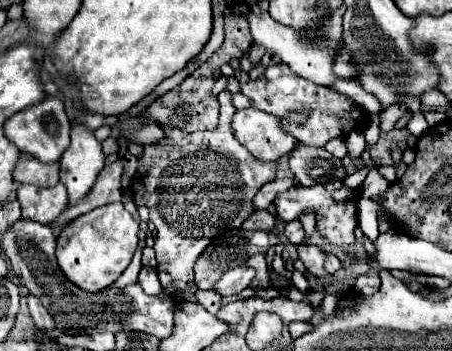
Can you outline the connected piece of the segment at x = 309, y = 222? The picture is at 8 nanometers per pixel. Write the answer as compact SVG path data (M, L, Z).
M307 211L307 213L303 213L303 217L299 217L299 221L303 223L303 229L305 229L305 239L303 239L303 243L309 243L309 235L315 231L315 215L313 215L313 211Z

